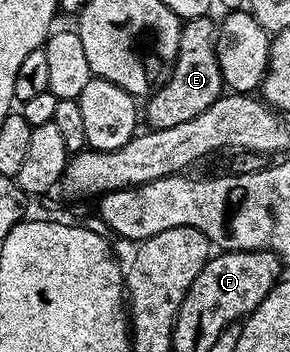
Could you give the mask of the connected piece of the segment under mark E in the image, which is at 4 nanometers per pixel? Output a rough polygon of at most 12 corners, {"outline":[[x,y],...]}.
{"outline":[[183,23],[168,81],[147,99],[151,129],[197,117],[223,95],[216,24]]}

